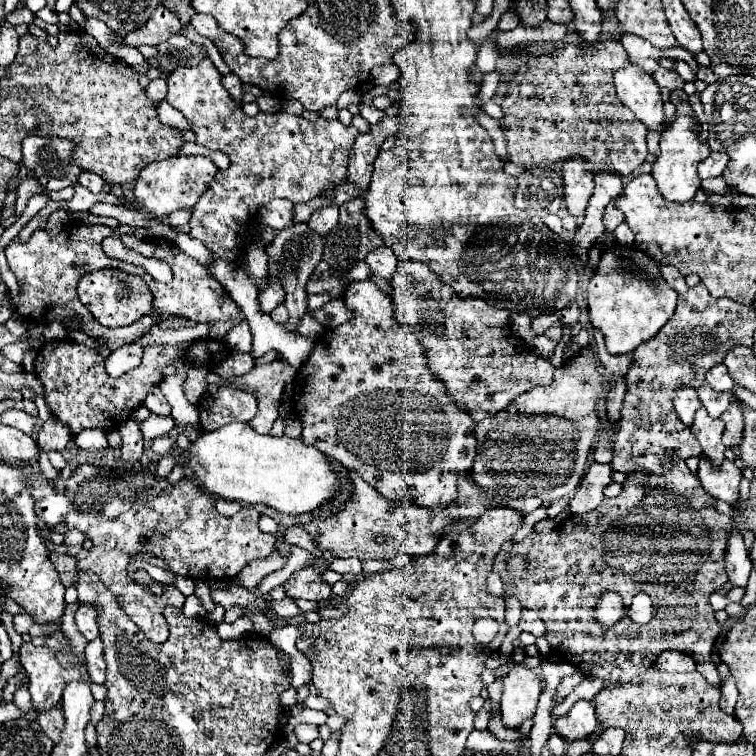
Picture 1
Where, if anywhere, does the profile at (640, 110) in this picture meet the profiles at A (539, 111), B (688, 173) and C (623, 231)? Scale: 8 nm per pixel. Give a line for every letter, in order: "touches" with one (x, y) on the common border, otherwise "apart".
A: touches (622, 101)
B: touches (666, 128)
C: apart

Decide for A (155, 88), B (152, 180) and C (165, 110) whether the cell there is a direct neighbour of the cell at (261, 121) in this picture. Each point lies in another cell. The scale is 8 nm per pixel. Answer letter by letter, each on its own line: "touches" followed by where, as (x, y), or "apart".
A: touches (167, 87)
B: touches (208, 188)
C: touches (180, 111)

